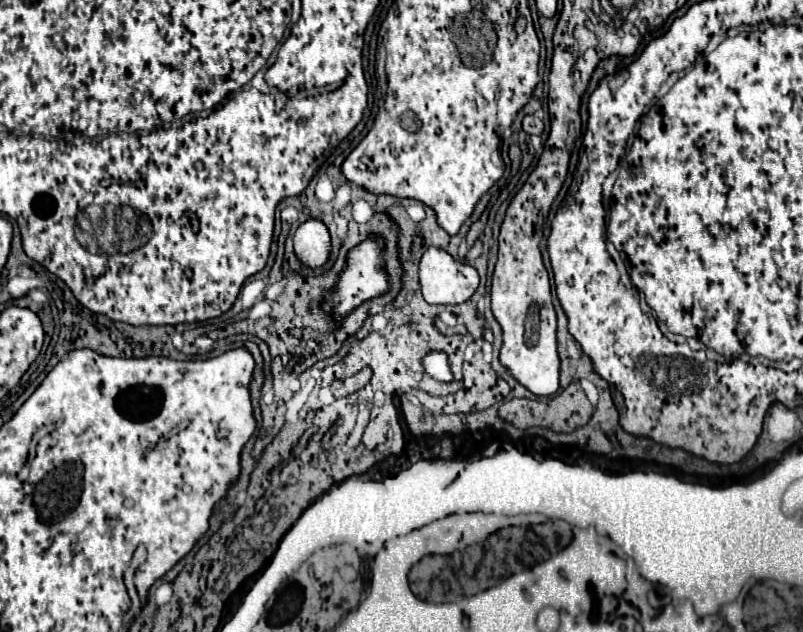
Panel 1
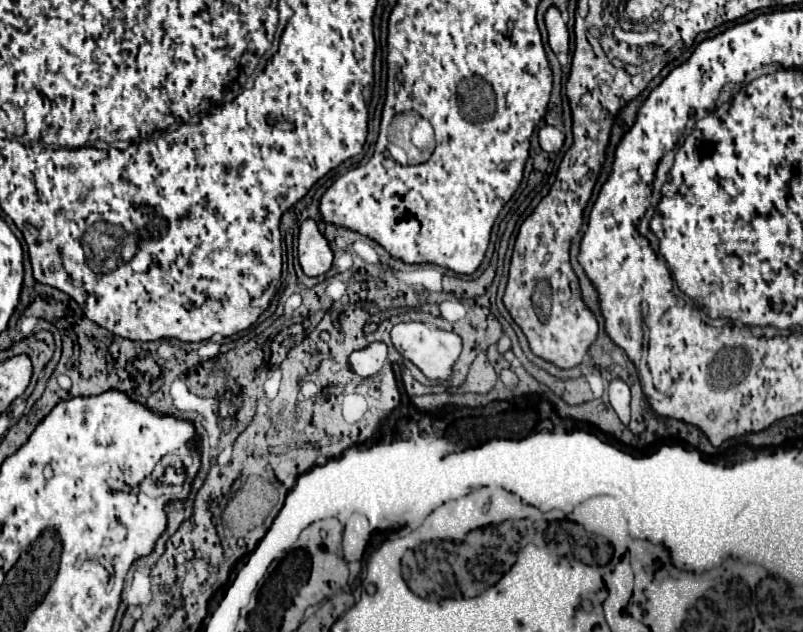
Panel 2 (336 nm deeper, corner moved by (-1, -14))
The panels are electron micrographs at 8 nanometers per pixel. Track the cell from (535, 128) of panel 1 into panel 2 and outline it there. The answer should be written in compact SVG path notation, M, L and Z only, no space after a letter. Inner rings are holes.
M543 126L539 130L539 144L547 152L559 152L565 144L565 134L553 126Z

